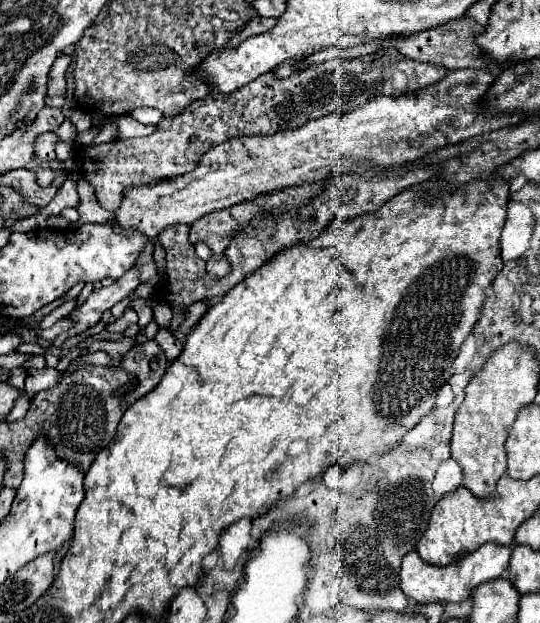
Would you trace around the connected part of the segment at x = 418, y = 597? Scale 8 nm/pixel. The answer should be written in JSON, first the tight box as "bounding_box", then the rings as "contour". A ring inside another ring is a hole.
{"bounding_box":[400,543,512,605],"contour":[[[486,543],[480,549],[476,549],[476,553],[462,557],[460,565],[454,563],[454,565],[446,565],[446,567],[434,567],[434,565],[428,565],[426,561],[422,561],[416,551],[410,551],[402,559],[400,589],[410,599],[414,599],[416,603],[422,603],[422,605],[428,605],[428,603],[462,603],[462,601],[472,597],[472,593],[474,593],[474,589],[478,589],[478,585],[504,575],[504,571],[508,569],[508,563],[510,563],[510,553],[512,553],[510,547]]]}

